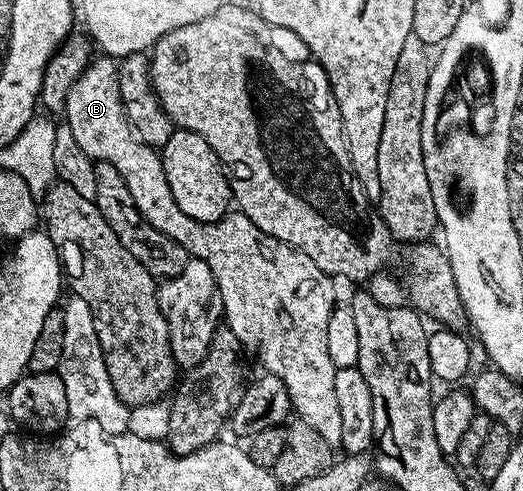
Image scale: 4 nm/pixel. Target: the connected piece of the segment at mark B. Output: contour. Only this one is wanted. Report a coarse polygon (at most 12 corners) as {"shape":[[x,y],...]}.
{"shape":[[91,60],[64,111],[156,232],[208,264],[225,329],[341,445],[328,353],[335,279],[228,212],[180,212],[134,133],[118,62]]}

